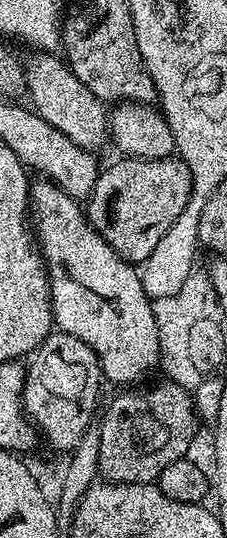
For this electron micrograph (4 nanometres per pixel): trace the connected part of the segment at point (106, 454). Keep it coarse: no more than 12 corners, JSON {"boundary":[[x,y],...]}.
{"boundary":[[172,382],[123,390],[107,408],[99,475],[155,484],[195,440]]}

